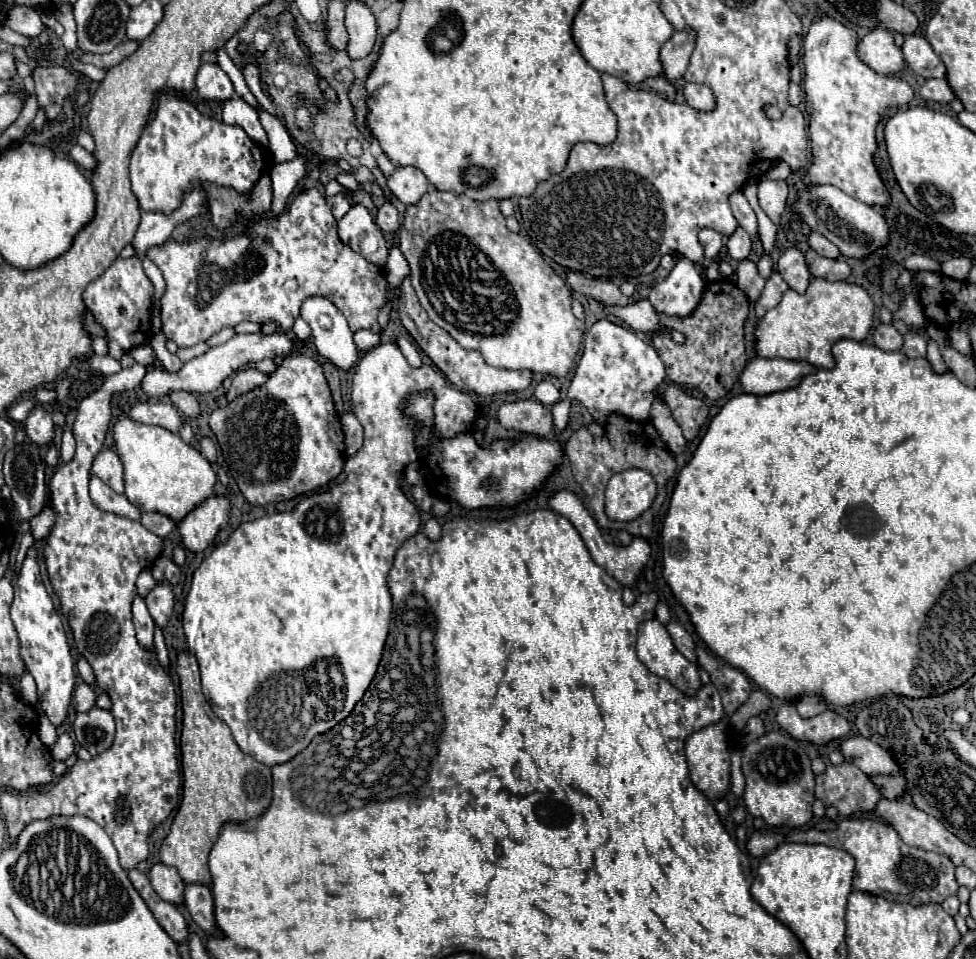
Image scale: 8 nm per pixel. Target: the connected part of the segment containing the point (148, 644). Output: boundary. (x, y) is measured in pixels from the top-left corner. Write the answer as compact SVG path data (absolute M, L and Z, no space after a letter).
M134 597L132 613L134 613L134 625L136 625L136 639L138 639L138 643L144 649L154 651L154 641L152 641L154 639L154 621L152 621L142 597Z

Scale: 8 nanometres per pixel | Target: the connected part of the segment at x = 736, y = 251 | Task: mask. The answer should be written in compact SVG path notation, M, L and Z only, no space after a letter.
M738 227L738 229L734 231L734 235L728 239L726 247L728 247L728 255L730 255L732 259L742 261L742 259L746 259L746 257L750 255L750 249L752 249L750 235L748 235L742 227Z

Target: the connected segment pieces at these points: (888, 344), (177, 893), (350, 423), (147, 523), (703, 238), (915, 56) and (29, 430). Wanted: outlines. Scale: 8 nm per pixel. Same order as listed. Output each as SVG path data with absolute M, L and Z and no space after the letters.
M878 325L874 329L874 343L884 351L900 351L902 349L902 333L898 333L892 325Z
M156 863L150 867L148 871L150 883L154 887L154 891L160 895L160 899L168 901L168 903L182 903L182 891L184 891L184 881L178 875L178 871L174 867Z
M342 413L340 421L342 421L344 437L346 437L346 453L354 455L362 447L362 439L364 439L362 425L358 423L358 419L356 419L354 413Z
M142 513L140 523L142 523L148 531L156 533L158 537L166 537L166 535L176 527L176 521L172 521L170 517L166 517L166 515L162 515L162 513Z
M702 229L698 233L698 239L700 239L700 245L704 247L704 257L706 259L716 259L716 255L722 249L722 237L720 237L720 233L716 233L714 229Z
M920 35L906 37L906 41L902 45L902 53L904 53L906 65L914 73L922 75L924 79L946 77L946 67L942 65L942 61L938 59L938 55L932 51L930 43L924 37L920 37Z
M36 405L30 411L30 415L26 419L26 435L36 445L48 445L48 443L52 443L52 437L54 437L52 415L42 405Z

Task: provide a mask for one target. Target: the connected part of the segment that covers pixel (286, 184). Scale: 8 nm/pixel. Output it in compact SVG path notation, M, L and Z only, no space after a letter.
M296 157L288 163L278 163L272 167L270 171L270 177L272 177L272 193L274 193L274 201L272 201L272 211L274 215L278 217L284 207L286 207L286 201L290 197L290 193L294 191L298 179L304 177L304 157Z

